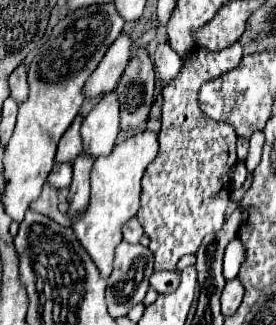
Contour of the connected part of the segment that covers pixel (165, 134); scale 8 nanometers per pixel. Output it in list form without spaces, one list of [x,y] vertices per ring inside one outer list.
[[[233,44],[221,52],[211,52],[207,48],[199,48],[197,56],[189,60],[189,64],[183,64],[177,80],[173,84],[167,84],[163,88],[163,114],[161,114],[161,132],[159,132],[159,154],[157,158],[147,166],[145,176],[141,180],[141,208],[137,212],[137,220],[141,222],[145,234],[149,236],[151,244],[149,250],[155,256],[155,270],[175,270],[175,264],[185,254],[195,254],[201,246],[201,240],[207,234],[213,234],[221,230],[225,222],[225,210],[229,204],[229,192],[231,192],[231,180],[229,172],[231,166],[237,162],[235,154],[235,142],[237,134],[229,124],[209,120],[197,100],[199,88],[207,80],[215,80],[229,68],[235,68],[243,56],[241,44]]]

